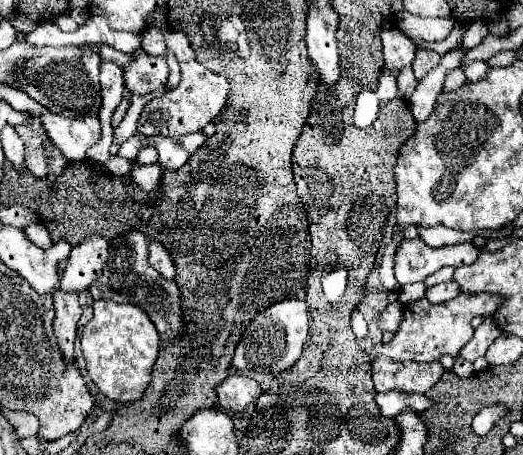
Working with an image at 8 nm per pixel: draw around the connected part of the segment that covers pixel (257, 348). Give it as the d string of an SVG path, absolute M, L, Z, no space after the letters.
M284 299L260 311L244 329L242 339L236 347L232 365L240 371L246 369L266 369L266 371L286 371L292 367L300 355L304 341L308 337L308 305L302 299Z

